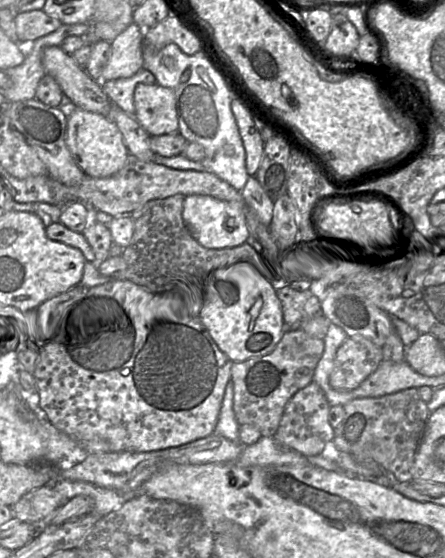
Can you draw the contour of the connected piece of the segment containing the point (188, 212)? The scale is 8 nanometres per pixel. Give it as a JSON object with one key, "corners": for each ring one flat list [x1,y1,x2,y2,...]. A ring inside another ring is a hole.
{"corners":[[206,195,185,196,183,220,194,239,209,251,225,251,250,243,251,231,245,218,245,207]]}

